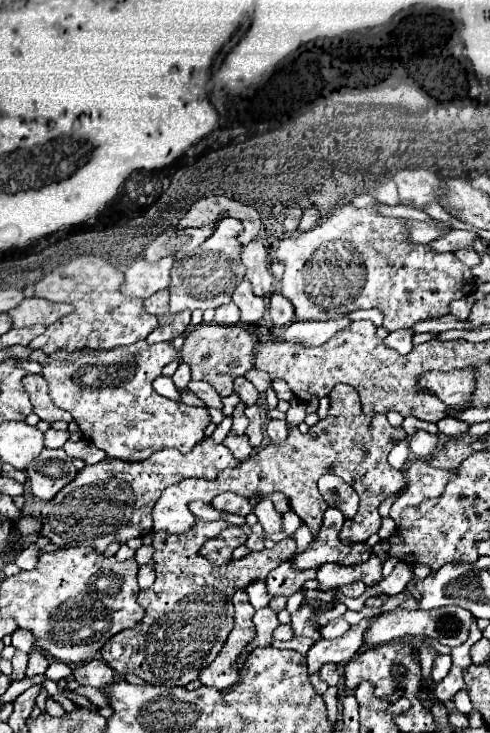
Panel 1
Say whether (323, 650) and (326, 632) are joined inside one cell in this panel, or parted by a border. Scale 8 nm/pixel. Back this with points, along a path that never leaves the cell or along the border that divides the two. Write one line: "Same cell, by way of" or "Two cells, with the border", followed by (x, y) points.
Two cells, with the border (320, 638), (328, 640), (339, 639), (339, 637), (343, 637), (344, 634), (347, 631), (349, 631), (349, 629), (352, 626)

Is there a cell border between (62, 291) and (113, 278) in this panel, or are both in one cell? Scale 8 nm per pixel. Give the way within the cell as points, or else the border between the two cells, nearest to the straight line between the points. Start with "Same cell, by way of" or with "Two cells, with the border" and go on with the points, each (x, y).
Same cell, by way of (86, 281)

